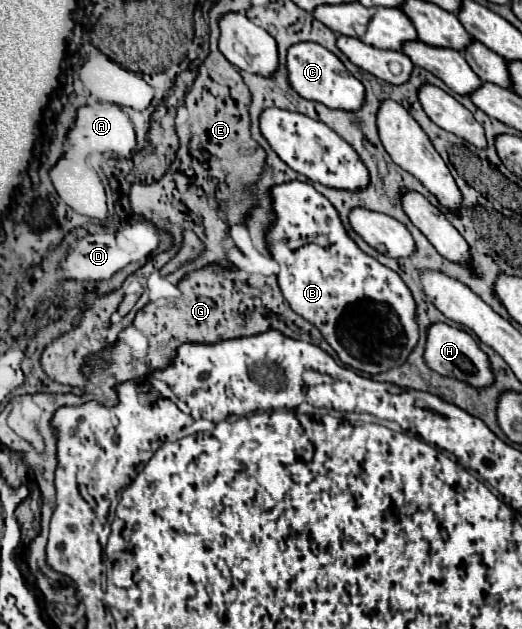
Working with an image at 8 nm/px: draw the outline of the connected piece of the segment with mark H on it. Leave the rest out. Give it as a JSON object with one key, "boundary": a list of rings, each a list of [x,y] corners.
{"boundary":[[[435,322],[435,326],[427,328],[427,340],[425,340],[425,352],[423,352],[425,364],[443,374],[443,376],[451,376],[451,378],[459,378],[469,382],[471,386],[487,386],[493,382],[493,374],[489,368],[489,360],[485,356],[485,352],[477,346],[477,342],[463,330],[453,328],[449,324],[443,322]]]}

